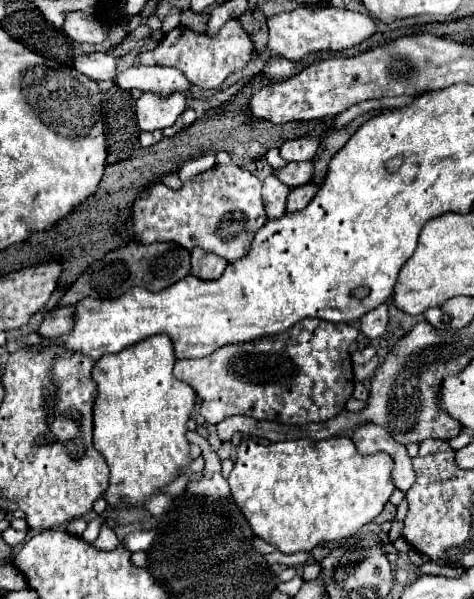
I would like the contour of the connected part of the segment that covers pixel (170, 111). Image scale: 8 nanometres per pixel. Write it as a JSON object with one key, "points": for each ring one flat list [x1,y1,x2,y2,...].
{"points":[[144,92,136,100,136,120,140,130,164,130,176,122,176,118,184,112,186,98,182,92,172,92,168,96,160,96,154,92]]}

